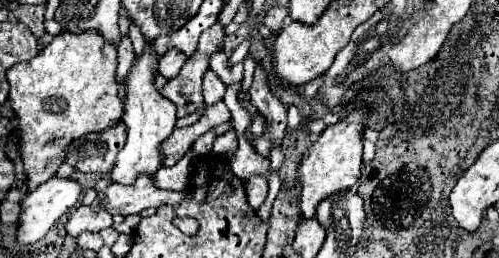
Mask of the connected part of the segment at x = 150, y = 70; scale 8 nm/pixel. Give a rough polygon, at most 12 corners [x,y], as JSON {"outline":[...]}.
{"outline":[[153,42],[125,78],[127,142],[113,182],[161,168],[175,104],[155,88]]}

